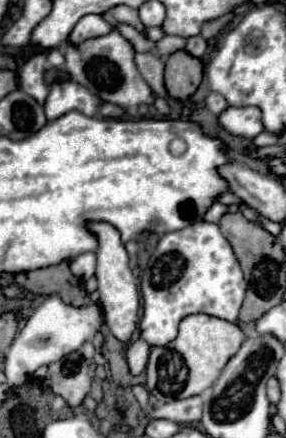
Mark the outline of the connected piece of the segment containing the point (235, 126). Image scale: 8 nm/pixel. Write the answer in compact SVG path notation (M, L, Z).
M247 106L247 108L227 108L223 110L223 114L219 114L219 126L233 134L233 136L241 136L241 138L255 138L261 130L261 112L259 108Z

